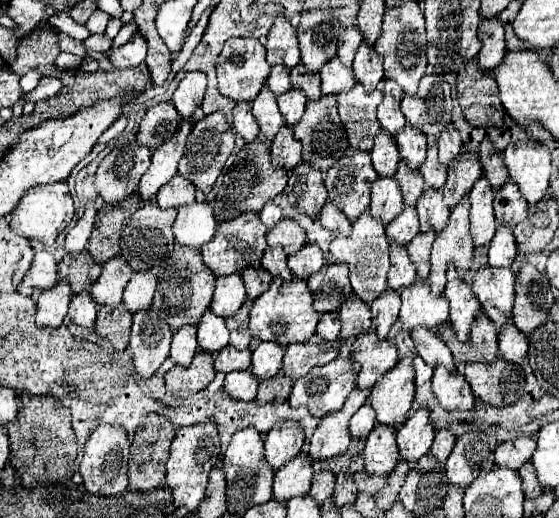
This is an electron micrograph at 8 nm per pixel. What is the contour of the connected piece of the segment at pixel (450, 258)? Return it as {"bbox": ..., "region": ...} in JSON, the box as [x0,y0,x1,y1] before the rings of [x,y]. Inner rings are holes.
{"bbox":[429,198,473,296],"region":[[[463,198],[453,210],[449,224],[443,232],[437,234],[437,240],[431,250],[431,272],[429,284],[431,294],[441,296],[445,288],[447,266],[453,264],[459,278],[469,278],[473,262],[473,242],[469,236],[469,198]]]}

